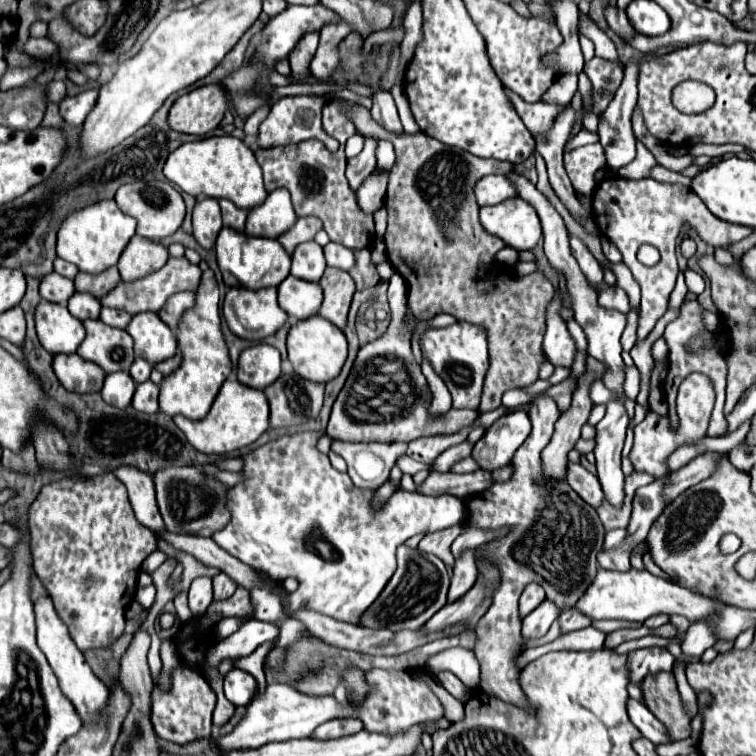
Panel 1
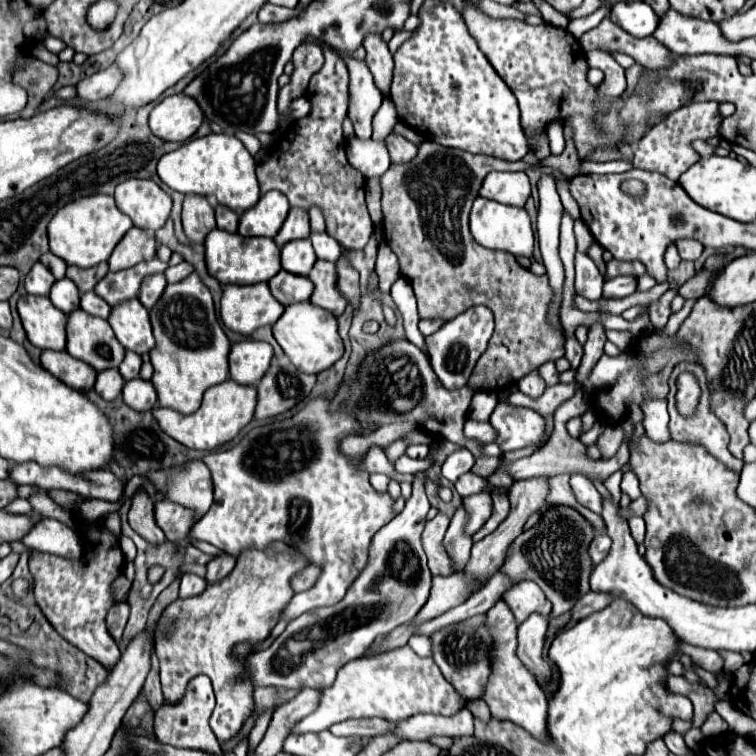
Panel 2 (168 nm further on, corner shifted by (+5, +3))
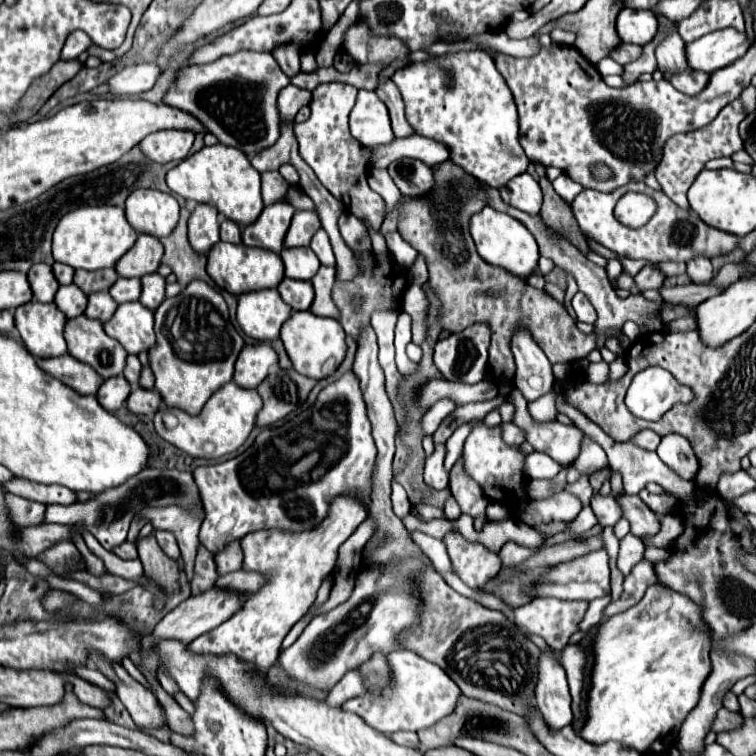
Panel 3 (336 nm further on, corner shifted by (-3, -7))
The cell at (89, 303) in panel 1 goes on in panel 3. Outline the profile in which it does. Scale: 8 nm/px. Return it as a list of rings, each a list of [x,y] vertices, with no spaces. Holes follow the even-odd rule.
[[[75,284],[59,286],[55,294],[55,304],[67,318],[75,318],[81,316],[87,308],[87,294]]]

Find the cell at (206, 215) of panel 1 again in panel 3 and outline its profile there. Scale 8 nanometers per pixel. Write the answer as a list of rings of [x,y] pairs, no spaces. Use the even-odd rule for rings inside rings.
[[[197,204],[187,222],[187,236],[195,252],[207,254],[219,242],[219,212],[209,204]]]

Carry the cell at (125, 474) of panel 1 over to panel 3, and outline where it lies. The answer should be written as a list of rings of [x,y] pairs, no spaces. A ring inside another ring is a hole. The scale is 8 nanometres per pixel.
[[[151,534],[147,538],[141,538],[137,542],[137,550],[139,550],[139,560],[143,564],[143,576],[153,580],[167,594],[177,590],[179,566],[175,560],[171,560],[163,554],[155,536]]]

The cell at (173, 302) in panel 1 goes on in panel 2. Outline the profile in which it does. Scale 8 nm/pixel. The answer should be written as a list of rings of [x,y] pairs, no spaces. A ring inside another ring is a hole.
[[[153,274],[153,276],[149,276],[149,278],[143,282],[143,286],[141,286],[139,302],[141,302],[147,310],[151,310],[151,308],[157,304],[157,300],[161,298],[165,286],[167,286],[165,274]]]

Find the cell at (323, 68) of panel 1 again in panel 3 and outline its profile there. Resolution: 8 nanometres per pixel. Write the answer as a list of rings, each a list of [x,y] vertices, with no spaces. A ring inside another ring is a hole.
[[[341,82],[321,84],[313,90],[311,100],[311,116],[309,120],[301,124],[293,124],[293,132],[299,144],[301,158],[311,166],[311,170],[317,174],[321,184],[337,198],[341,200],[351,214],[357,218],[365,218],[371,222],[375,230],[381,228],[385,220],[385,202],[383,198],[373,192],[367,184],[367,168],[365,162],[365,146],[361,146],[349,132],[349,112],[355,106],[357,88]]]

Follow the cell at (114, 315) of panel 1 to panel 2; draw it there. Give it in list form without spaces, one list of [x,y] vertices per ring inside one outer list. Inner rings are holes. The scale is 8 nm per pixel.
[[[85,292],[81,296],[81,308],[91,314],[91,316],[99,316],[99,318],[109,318],[109,312],[111,312],[111,306],[99,298],[95,292]]]

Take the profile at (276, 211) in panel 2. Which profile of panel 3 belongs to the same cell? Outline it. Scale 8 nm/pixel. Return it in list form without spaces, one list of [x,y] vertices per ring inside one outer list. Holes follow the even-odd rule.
[[[275,202],[271,206],[265,206],[261,216],[255,220],[255,224],[249,224],[243,228],[243,234],[241,234],[243,244],[275,250],[279,254],[283,250],[283,240],[289,230],[293,214],[295,214],[295,208],[287,202]]]

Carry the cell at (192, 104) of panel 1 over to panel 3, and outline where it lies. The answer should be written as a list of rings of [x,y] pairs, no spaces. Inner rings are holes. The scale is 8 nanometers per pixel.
[[[161,130],[155,134],[149,134],[139,148],[143,154],[157,162],[157,164],[167,164],[173,160],[183,160],[189,154],[189,148],[193,144],[195,136],[193,132],[185,130]]]

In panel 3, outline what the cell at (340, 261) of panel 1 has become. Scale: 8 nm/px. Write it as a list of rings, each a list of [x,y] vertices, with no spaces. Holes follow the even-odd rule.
[[[317,230],[309,246],[311,246],[311,250],[317,254],[317,258],[319,258],[321,264],[325,264],[325,266],[335,266],[331,242],[329,242],[329,236],[325,234],[325,230]]]

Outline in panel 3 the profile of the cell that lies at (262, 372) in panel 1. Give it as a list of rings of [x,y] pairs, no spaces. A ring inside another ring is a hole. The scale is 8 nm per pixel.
[[[261,342],[261,344],[251,344],[251,346],[245,346],[235,362],[235,374],[233,374],[233,380],[243,386],[243,388],[257,388],[269,368],[277,362],[277,352]]]

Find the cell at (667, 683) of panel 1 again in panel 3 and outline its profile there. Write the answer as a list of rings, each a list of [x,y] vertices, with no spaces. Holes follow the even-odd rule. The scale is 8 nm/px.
[[[725,708],[719,710],[715,722],[713,722],[713,732],[729,732],[729,730],[737,730],[737,726],[741,726],[743,722],[743,716],[741,714],[733,714]]]

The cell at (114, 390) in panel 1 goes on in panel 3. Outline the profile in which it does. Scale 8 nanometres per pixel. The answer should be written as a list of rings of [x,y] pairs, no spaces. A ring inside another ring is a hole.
[[[125,376],[107,378],[107,380],[103,380],[101,388],[97,390],[97,400],[101,402],[101,406],[105,410],[115,412],[123,406],[129,392],[131,392],[131,386],[129,386],[129,382],[125,382]]]

